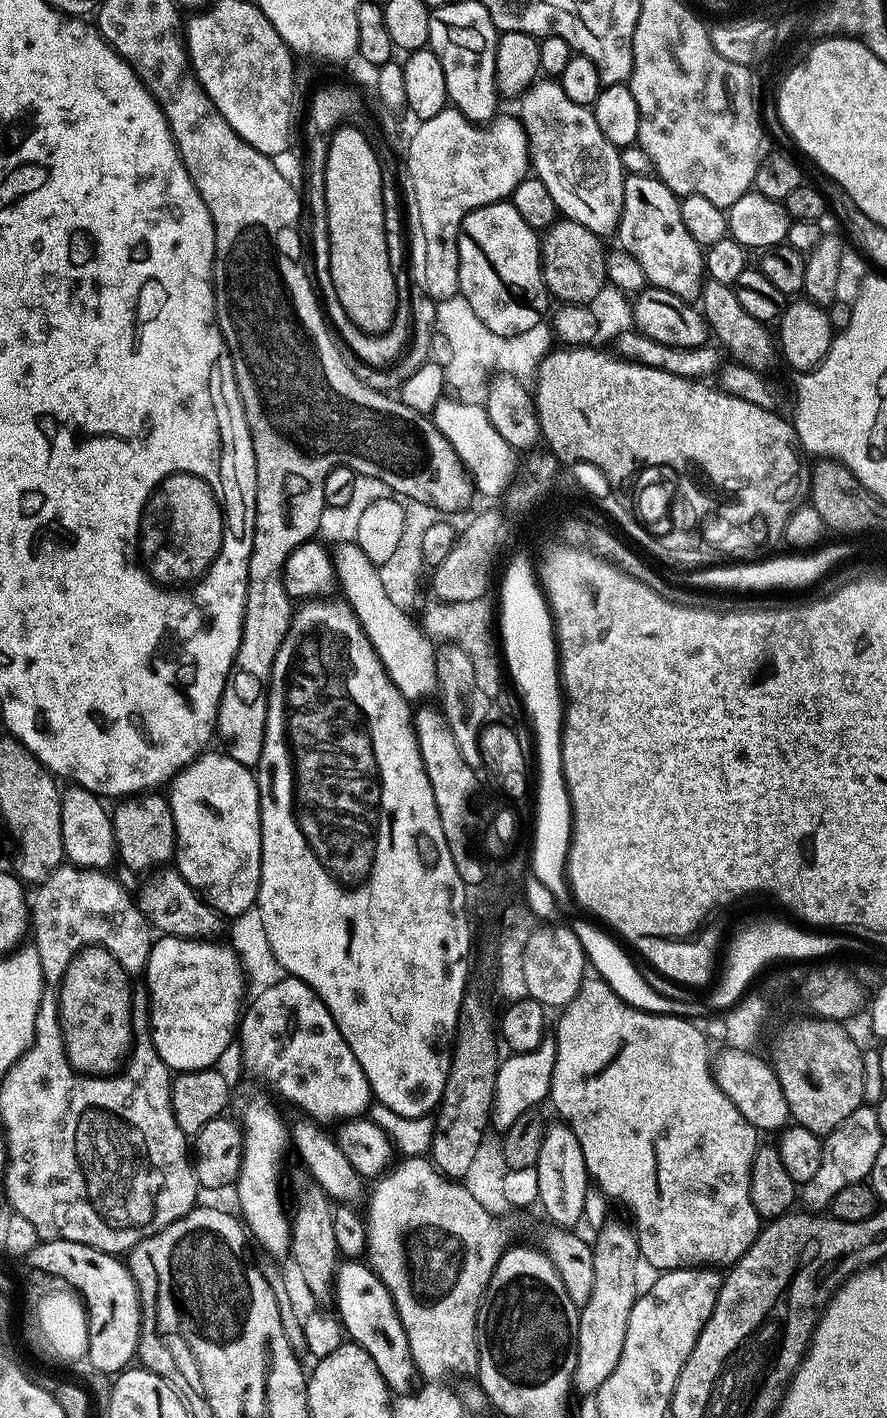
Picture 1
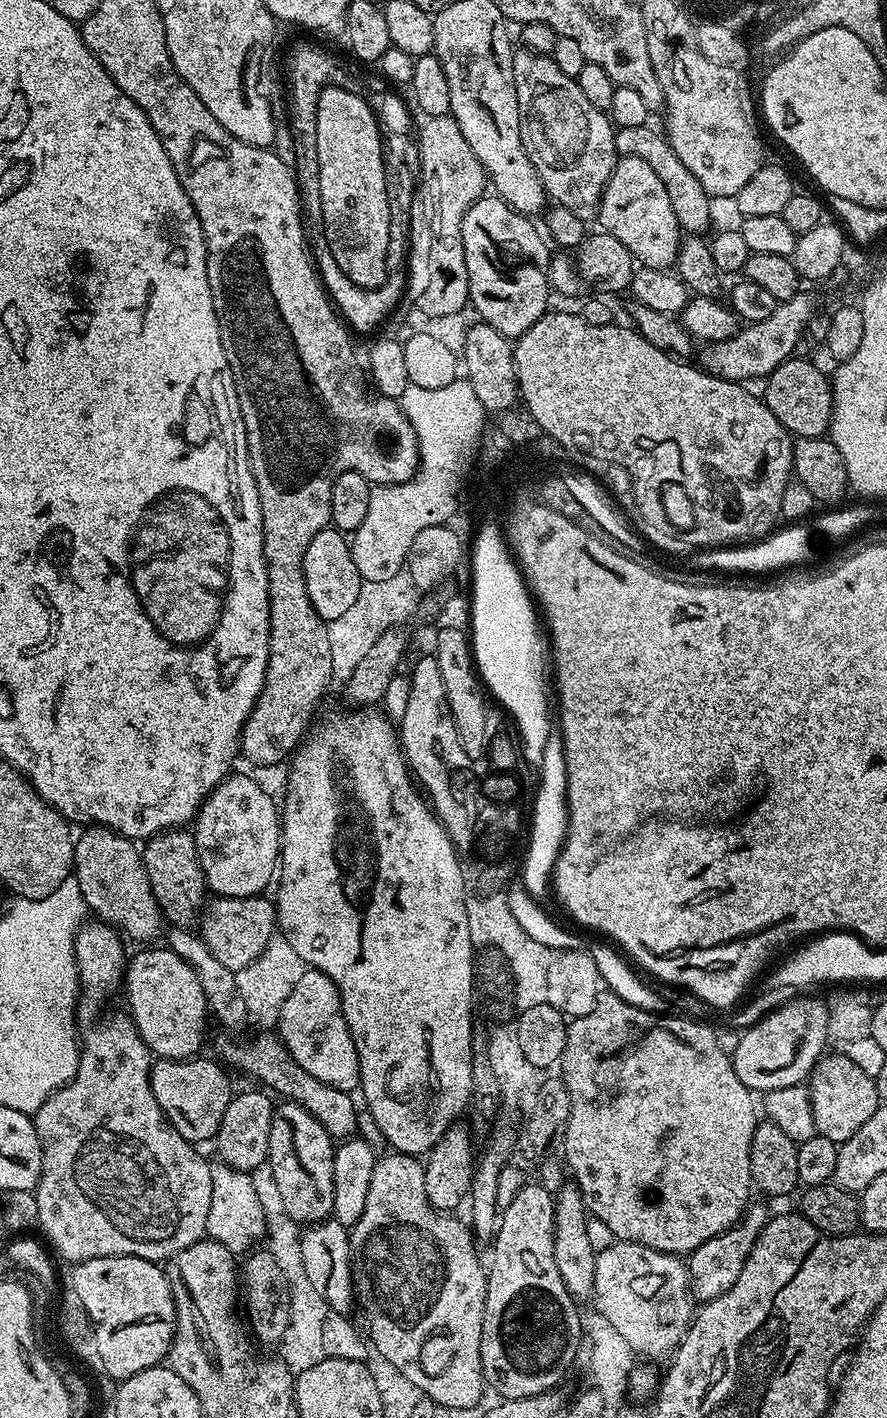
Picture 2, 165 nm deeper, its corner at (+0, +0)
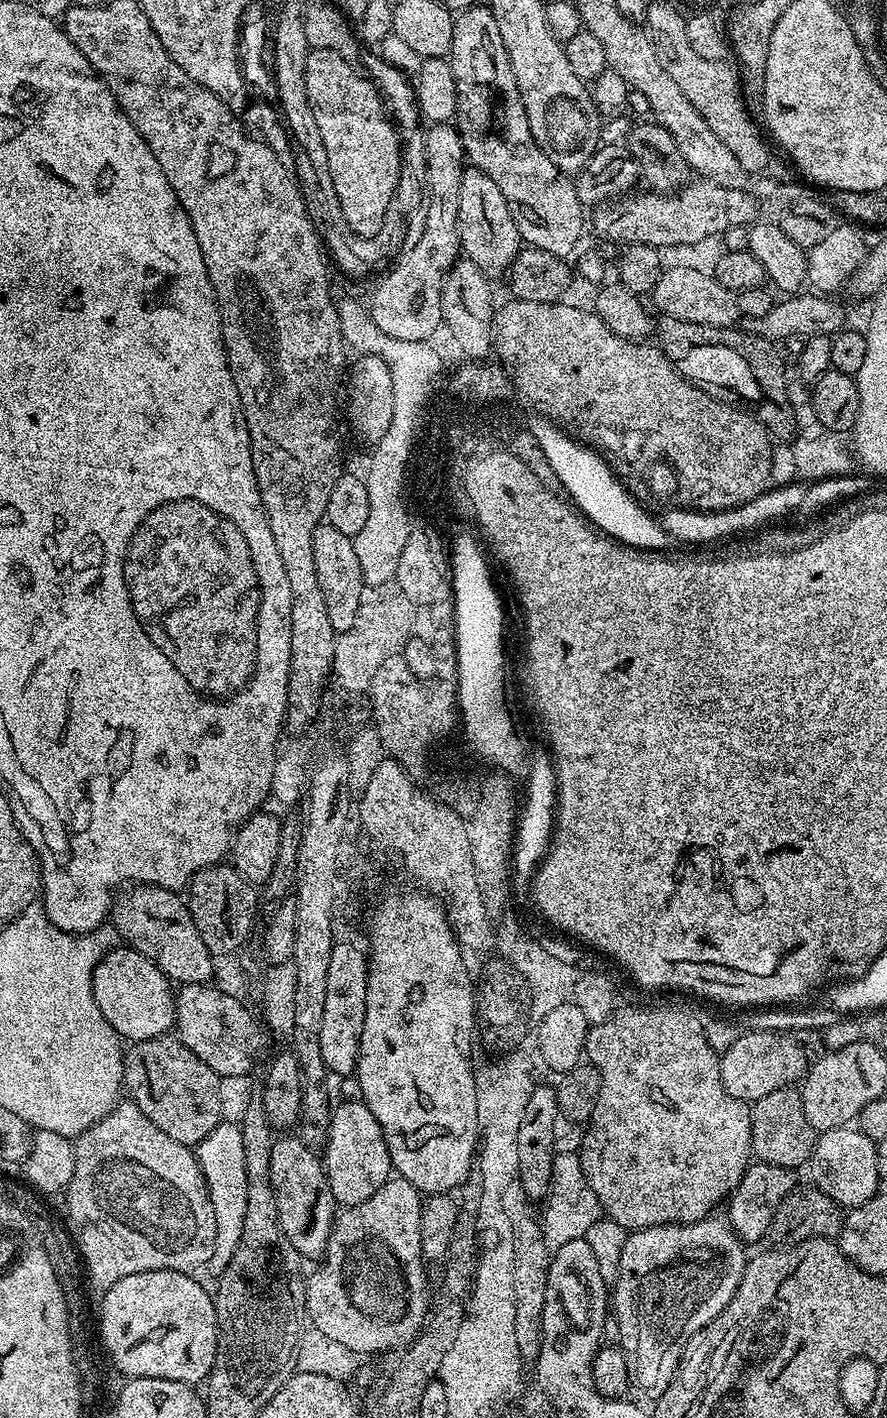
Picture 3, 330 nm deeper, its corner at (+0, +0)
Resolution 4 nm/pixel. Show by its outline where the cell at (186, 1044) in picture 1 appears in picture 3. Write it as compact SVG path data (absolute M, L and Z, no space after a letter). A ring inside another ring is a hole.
M127 946L107 952L102 962L92 971L92 989L94 1002L98 1002L98 1010L102 1010L102 1018L106 1018L106 1022L110 1022L110 1026L114 1026L114 1030L125 1041L149 1040L167 1036L173 1031L176 1023L176 992L173 981L141 952L135 952L133 948Z

